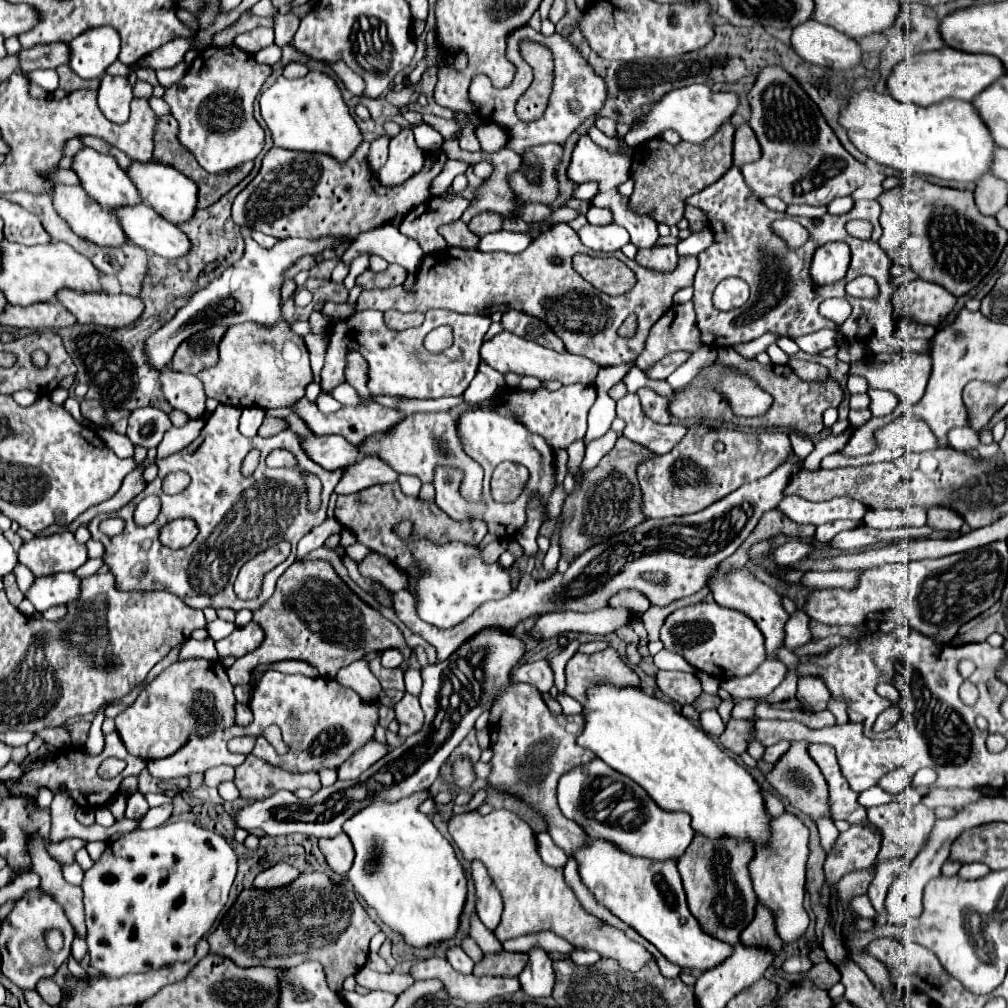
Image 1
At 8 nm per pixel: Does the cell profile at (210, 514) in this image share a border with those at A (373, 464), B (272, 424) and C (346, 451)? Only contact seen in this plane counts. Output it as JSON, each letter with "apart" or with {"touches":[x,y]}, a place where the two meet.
{"A":{"touches":[338,481]},"B":{"touches":[271,435]},"C":{"touches":[315,461]}}

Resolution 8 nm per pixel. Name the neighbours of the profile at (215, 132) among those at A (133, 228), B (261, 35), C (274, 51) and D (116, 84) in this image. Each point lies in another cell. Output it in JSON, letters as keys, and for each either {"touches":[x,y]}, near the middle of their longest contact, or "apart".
{"A":"apart","B":{"touches":[243,49]},"C":{"touches":[261,62]},"D":"apart"}

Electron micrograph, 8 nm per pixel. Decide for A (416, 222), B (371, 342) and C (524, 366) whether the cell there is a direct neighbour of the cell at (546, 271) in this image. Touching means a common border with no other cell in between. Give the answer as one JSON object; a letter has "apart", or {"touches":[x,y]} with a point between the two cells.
{"A":{"touches":[435,251]},"B":{"touches":[443,309]},"C":{"touches":[584,355]}}

